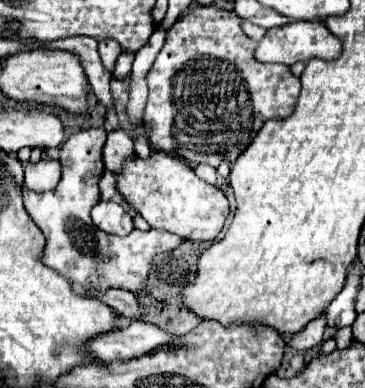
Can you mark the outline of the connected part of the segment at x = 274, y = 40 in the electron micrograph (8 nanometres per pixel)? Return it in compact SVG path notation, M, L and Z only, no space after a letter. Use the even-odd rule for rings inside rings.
M297 20L289 22L285 26L269 28L259 40L255 48L255 58L259 62L277 62L277 64L295 64L295 62L309 62L311 58L323 58L323 60L333 60L341 52L341 42L337 36L333 36L321 20Z

